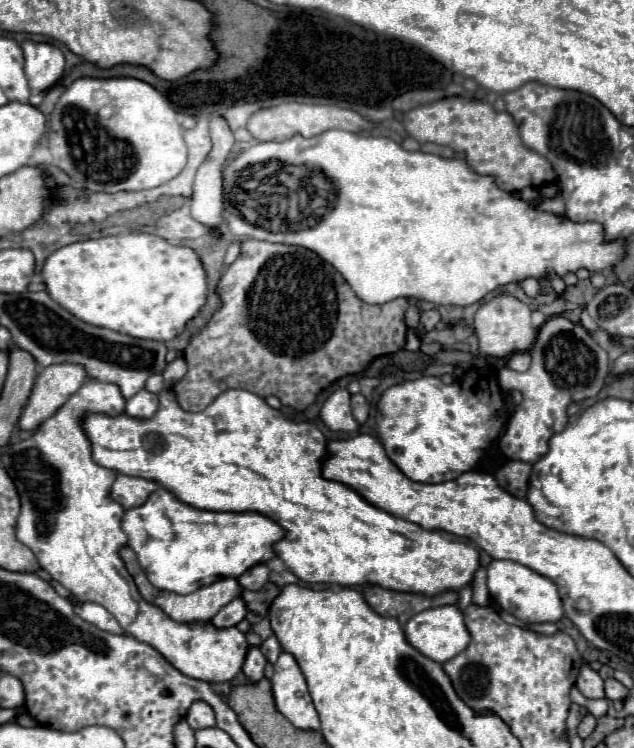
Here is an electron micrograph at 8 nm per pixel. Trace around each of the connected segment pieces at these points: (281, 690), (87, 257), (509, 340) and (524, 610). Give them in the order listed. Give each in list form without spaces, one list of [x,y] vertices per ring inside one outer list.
[[[281,653],[275,663],[275,675],[271,679],[273,697],[279,713],[283,713],[297,729],[319,731],[321,723],[311,703],[305,677],[289,653]]]
[[[139,231],[65,245],[45,259],[41,277],[47,293],[77,319],[89,325],[121,331],[137,339],[153,341],[169,341],[177,337],[183,331],[185,323],[197,315],[197,311],[205,303],[207,293],[205,271],[193,249],[173,247],[161,237]]]
[[[497,295],[495,299],[483,303],[475,313],[475,335],[479,339],[479,353],[483,357],[499,357],[507,359],[513,353],[529,351],[537,339],[537,331],[531,325],[531,309],[507,295]]]
[[[493,561],[487,567],[487,587],[501,605],[501,609],[509,611],[525,623],[557,623],[563,617],[563,605],[557,593],[557,585],[521,563]]]

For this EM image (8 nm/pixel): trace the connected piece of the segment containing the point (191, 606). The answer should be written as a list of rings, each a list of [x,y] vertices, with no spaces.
[[[121,547],[119,555],[121,555],[121,559],[123,559],[123,563],[125,563],[127,571],[129,571],[129,575],[133,577],[133,581],[135,581],[135,585],[137,585],[141,597],[143,597],[147,603],[159,607],[167,617],[171,617],[171,619],[177,621],[177,623],[209,621],[213,615],[217,615],[227,603],[231,603],[231,601],[233,601],[235,597],[239,597],[239,593],[241,593],[237,579],[221,579],[221,581],[211,583],[211,585],[207,585],[207,587],[199,587],[197,591],[193,591],[193,593],[189,593],[189,595],[177,595],[177,593],[157,591],[157,589],[145,579],[145,573],[141,571],[141,567],[139,567],[139,563],[137,563],[137,557],[133,555],[133,549],[131,549],[131,547]]]

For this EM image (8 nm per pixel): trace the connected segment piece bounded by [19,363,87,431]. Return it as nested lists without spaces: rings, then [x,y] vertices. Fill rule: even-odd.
[[[49,365],[45,367],[33,385],[29,401],[21,413],[19,427],[31,431],[49,419],[87,379],[81,365]]]

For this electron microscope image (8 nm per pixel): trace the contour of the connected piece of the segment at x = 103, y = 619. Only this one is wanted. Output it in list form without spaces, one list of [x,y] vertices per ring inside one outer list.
[[[81,603],[79,607],[75,607],[75,613],[81,619],[97,625],[103,631],[109,631],[115,635],[125,635],[125,629],[117,623],[117,619],[113,619],[113,615],[109,615],[109,611],[105,611],[105,607],[101,607],[97,603]]]

